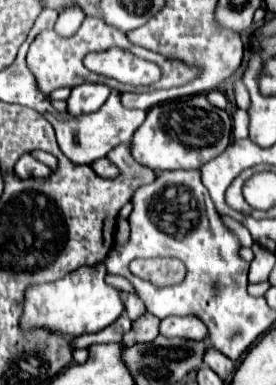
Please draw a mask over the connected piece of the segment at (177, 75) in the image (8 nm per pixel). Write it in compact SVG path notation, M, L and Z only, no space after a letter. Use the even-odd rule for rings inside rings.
M86 16L80 28L72 37L62 37L62 35L58 35L54 29L42 31L42 33L32 41L32 45L30 45L30 49L28 49L26 63L28 63L30 71L34 73L34 77L36 77L38 85L40 85L40 89L42 89L46 95L50 95L50 93L52 93L54 89L58 89L58 87L70 87L70 89L72 89L72 87L76 87L76 85L80 85L80 83L84 82L104 83L106 81L106 83L108 83L110 79L104 79L104 77L100 77L100 75L85 68L82 59L91 52L104 51L104 49L110 49L110 47L128 49L128 51L132 51L132 53L138 55L138 57L144 57L144 59L148 59L148 61L158 63L162 75L160 75L160 79L156 81L156 85L160 85L160 89L174 87L174 85L184 85L184 83L188 83L188 79L196 77L196 71L194 71L194 69L188 69L186 65L180 63L180 71L176 71L176 69L178 69L178 63L168 61L166 57L160 57L158 53L152 53L152 51L146 51L146 49L142 49L142 47L132 45L132 43L128 41L128 37L126 37L124 31L120 31L120 29L116 29L116 27L112 27L112 25L106 25L102 19L93 16ZM166 63L172 65L172 71L170 71L170 69L164 71L164 65L166 65Z

